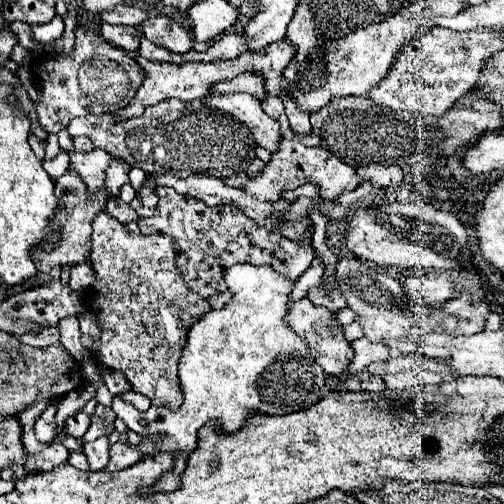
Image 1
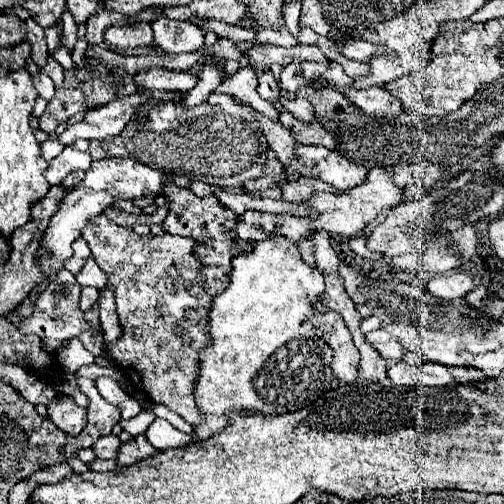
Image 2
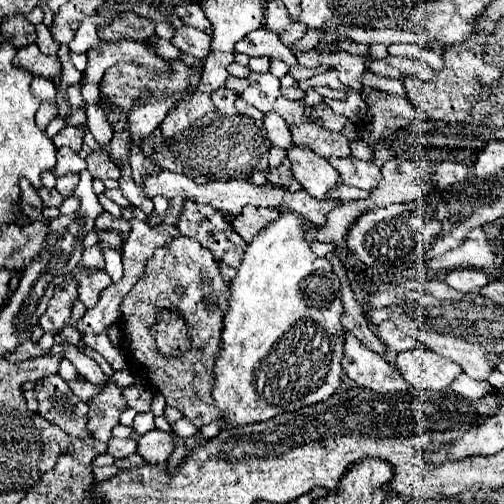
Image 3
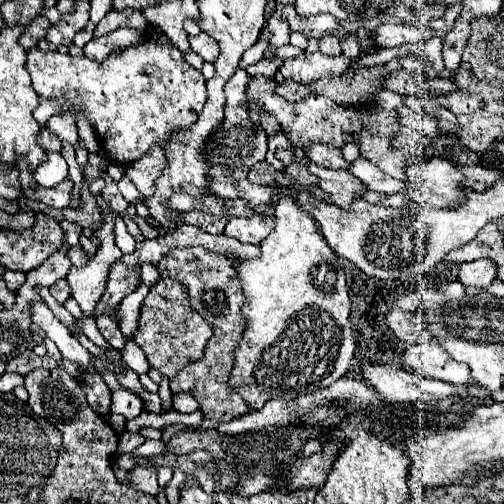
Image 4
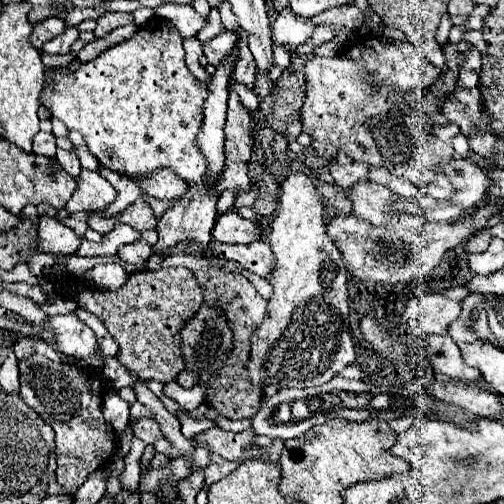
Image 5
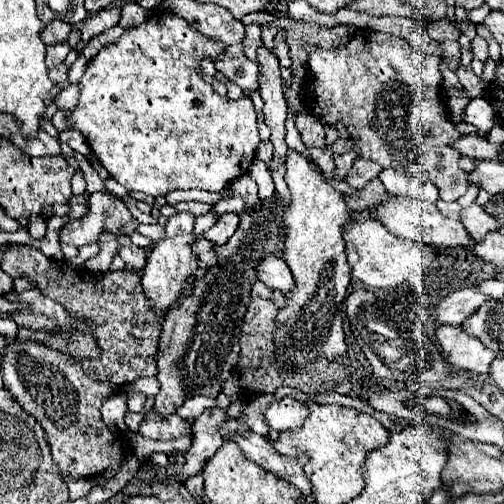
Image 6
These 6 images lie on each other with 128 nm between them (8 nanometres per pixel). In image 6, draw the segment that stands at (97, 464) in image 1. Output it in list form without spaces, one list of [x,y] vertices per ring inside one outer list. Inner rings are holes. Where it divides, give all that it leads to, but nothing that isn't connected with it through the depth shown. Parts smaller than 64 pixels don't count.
[[[148,410],[148,414],[144,416],[138,434],[144,438],[152,438],[152,440],[170,440],[170,438],[180,438],[184,434],[188,434],[190,426],[186,424],[184,418],[172,414],[172,416],[156,416],[154,412]]]

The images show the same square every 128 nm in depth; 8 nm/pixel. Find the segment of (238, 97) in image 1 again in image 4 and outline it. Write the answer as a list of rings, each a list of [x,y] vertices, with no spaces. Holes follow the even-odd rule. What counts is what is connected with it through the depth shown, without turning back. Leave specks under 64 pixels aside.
[[[308,162],[306,168],[318,178],[318,186],[330,196],[330,202],[340,208],[350,208],[350,202],[366,190],[366,186],[346,170],[322,168],[314,162]]]

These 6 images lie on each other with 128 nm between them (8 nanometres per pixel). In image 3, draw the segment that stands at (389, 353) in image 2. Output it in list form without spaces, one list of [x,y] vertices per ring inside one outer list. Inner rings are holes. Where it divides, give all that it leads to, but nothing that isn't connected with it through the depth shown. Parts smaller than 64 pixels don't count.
[[[390,320],[382,322],[382,324],[378,326],[378,332],[376,332],[376,334],[378,334],[378,338],[388,346],[388,350],[394,352],[394,354],[404,352],[404,350],[412,350],[412,348],[418,346],[418,342],[416,342],[414,338],[402,334],[402,332],[394,326],[394,322],[390,322]]]

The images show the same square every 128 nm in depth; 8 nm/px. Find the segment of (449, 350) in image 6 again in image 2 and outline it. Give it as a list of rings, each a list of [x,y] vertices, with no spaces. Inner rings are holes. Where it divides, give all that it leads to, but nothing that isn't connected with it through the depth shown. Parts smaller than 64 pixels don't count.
[[[402,362],[390,364],[388,378],[394,386],[446,386],[454,378],[442,364],[424,364],[408,366]]]

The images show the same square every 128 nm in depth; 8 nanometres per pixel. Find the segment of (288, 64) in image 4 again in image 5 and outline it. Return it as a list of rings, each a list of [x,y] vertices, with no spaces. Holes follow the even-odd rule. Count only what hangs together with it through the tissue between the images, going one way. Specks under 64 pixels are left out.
[[[368,36],[368,40],[362,40],[362,48],[352,46],[334,58],[320,58],[320,56],[308,54],[304,58],[306,98],[298,112],[302,122],[302,132],[312,136],[312,150],[319,157],[335,159],[339,150],[344,149],[350,156],[354,156],[354,160],[367,162],[372,166],[384,166],[394,176],[410,180],[414,186],[422,186],[422,188],[430,186],[430,192],[434,198],[446,200],[452,194],[452,186],[440,172],[436,172],[436,168],[442,160],[454,158],[454,148],[438,140],[432,134],[432,124],[422,116],[418,116],[414,110],[414,104],[418,102],[418,98],[426,94],[424,88],[432,86],[438,80],[438,76],[440,76],[440,70],[428,58],[424,58],[412,42],[392,44],[392,42],[386,42],[386,38],[382,40],[380,36]],[[368,92],[380,92],[382,96],[368,98],[366,96]]]

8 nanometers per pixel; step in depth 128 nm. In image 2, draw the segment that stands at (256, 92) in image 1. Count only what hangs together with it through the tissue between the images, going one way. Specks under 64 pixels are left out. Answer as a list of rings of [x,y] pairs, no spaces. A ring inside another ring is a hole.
[[[150,68],[142,74],[134,76],[134,82],[138,88],[144,88],[148,92],[152,90],[182,90],[188,92],[196,86],[196,76],[188,72],[174,72],[166,68]],[[240,68],[236,74],[224,78],[216,92],[228,94],[228,96],[244,102],[244,104],[248,102],[256,112],[276,120],[278,118],[278,110],[268,100],[260,100],[260,96],[256,96],[256,88],[258,88],[256,72],[252,68]]]

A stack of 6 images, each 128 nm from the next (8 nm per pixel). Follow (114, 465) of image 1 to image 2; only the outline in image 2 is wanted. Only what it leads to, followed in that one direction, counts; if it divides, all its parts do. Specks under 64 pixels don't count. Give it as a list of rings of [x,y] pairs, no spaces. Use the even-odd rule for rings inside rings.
[[[134,436],[130,442],[120,446],[116,462],[118,462],[118,466],[130,466],[130,464],[140,462],[140,460],[144,460],[156,452],[158,450],[144,436]]]

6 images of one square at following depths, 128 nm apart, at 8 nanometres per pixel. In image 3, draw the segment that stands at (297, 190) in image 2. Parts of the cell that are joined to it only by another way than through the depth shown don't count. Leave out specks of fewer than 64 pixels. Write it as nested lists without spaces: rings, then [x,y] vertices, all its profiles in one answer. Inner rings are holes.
[[[334,186],[326,194],[326,200],[360,200],[360,198],[368,198],[368,192],[352,186]]]

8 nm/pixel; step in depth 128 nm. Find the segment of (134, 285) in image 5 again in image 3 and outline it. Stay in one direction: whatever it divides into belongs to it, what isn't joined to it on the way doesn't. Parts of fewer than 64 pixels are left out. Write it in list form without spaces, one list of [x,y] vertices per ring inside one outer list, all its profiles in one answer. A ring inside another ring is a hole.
[[[160,312],[154,324],[154,338],[164,356],[180,356],[190,348],[188,324],[174,312]]]

